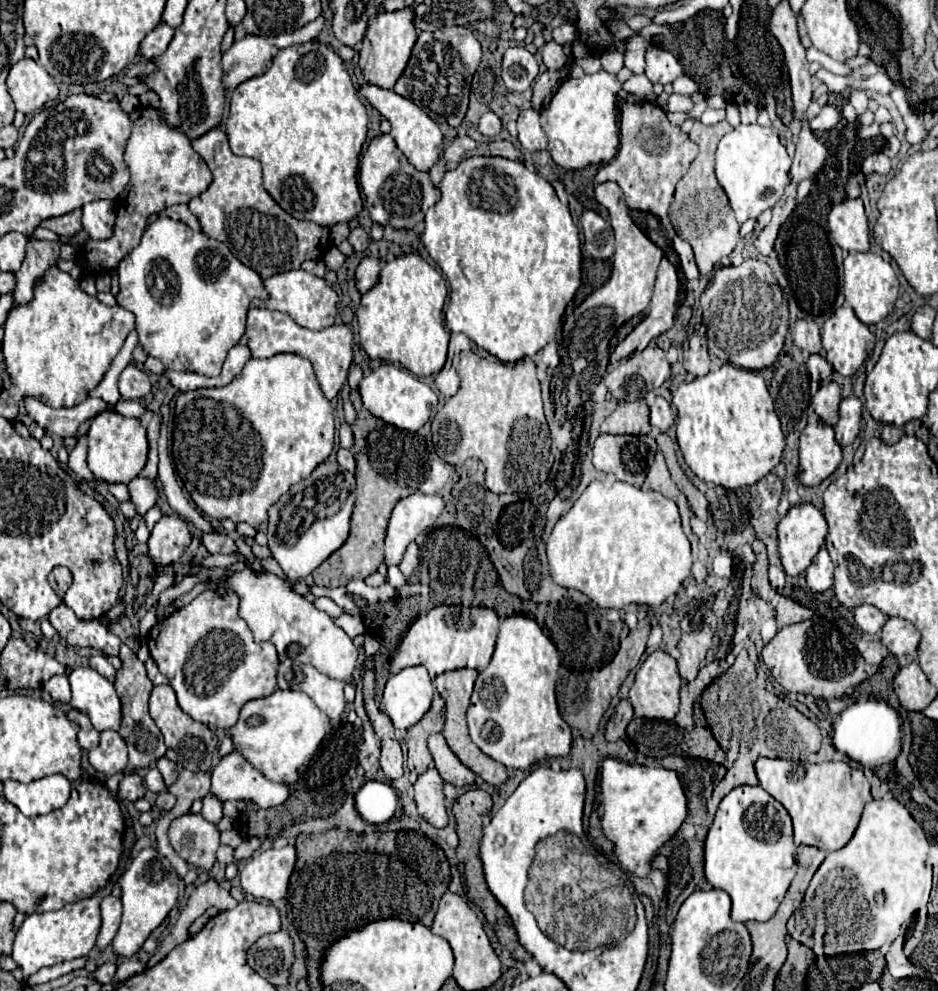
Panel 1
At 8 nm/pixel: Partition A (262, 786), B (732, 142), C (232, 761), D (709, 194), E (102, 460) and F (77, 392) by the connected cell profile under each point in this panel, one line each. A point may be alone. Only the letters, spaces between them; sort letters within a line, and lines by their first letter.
A C
B
D
E
F

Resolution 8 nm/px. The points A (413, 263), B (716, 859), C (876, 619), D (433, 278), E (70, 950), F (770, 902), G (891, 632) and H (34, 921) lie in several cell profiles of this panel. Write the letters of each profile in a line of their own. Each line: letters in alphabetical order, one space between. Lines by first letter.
A D
B F
C
E H
G

